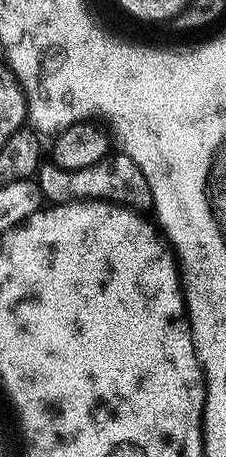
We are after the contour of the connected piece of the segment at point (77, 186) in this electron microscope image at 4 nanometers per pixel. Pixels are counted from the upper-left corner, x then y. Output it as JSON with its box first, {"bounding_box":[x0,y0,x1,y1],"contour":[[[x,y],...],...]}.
{"bounding_box":[34,152,152,212],"contour":[[[123,152],[113,153],[103,158],[98,164],[90,168],[78,168],[67,170],[57,166],[55,162],[48,160],[36,171],[34,179],[38,187],[38,194],[48,204],[61,202],[113,202],[124,206],[127,210],[139,210],[148,212],[152,210],[152,193],[150,184],[146,184],[146,176],[142,176],[142,168],[130,160],[130,156]]]}

